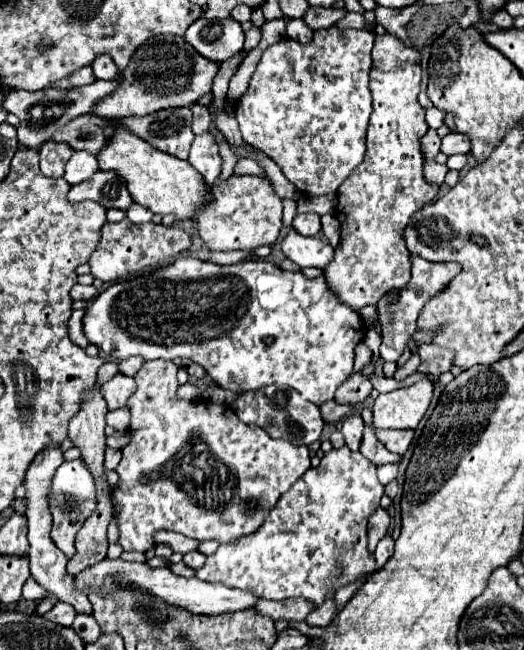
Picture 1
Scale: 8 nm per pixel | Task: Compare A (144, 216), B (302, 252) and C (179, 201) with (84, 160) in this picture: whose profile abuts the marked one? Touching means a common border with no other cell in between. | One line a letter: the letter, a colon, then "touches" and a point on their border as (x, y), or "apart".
A: apart
B: apart
C: touches (97, 161)

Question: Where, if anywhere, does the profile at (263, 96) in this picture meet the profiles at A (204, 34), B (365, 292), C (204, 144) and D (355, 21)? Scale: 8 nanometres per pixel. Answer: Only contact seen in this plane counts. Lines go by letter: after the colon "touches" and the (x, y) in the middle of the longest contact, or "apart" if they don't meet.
A: apart
B: touches (369, 115)
C: apart
D: touches (348, 28)

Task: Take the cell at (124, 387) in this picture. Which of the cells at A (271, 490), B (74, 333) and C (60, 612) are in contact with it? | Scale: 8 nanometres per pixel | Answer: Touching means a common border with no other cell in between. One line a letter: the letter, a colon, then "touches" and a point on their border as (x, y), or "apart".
A: touches (133, 392)
B: apart
C: apart

